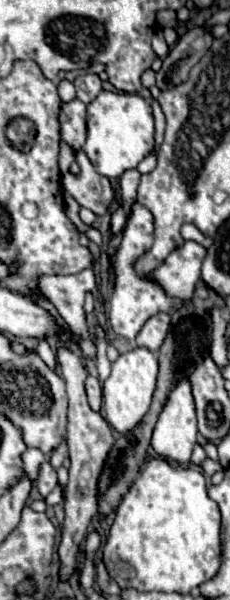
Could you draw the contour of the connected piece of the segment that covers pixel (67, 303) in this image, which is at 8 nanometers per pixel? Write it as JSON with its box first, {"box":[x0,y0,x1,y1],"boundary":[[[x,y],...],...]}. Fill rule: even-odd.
{"box":[36,270,96,358],"boundary":[[[82,270],[72,276],[40,276],[36,282],[40,294],[54,304],[66,326],[82,334],[82,352],[90,358],[96,356],[96,346],[90,338],[84,320],[84,294],[96,288],[94,270]]]}

